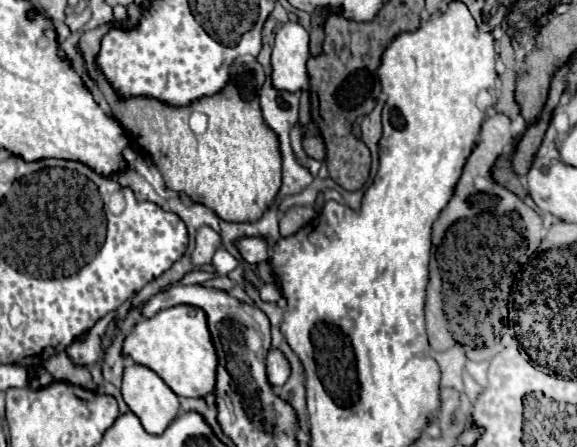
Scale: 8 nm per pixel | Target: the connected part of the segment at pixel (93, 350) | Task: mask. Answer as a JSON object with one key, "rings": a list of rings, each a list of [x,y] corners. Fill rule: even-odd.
{"rings":[[[112,310],[112,314],[106,314],[104,318],[100,318],[100,322],[96,322],[82,340],[76,340],[76,342],[72,342],[72,346],[68,346],[66,354],[72,358],[72,362],[76,366],[92,366],[100,358],[102,336],[114,316],[116,316],[116,310]]]}

